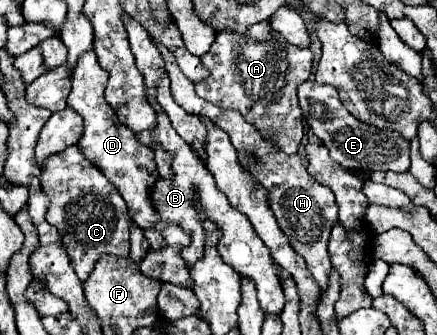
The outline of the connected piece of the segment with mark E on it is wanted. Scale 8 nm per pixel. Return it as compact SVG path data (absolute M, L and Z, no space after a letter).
M306 80L298 88L298 100L308 128L314 136L330 150L330 156L352 172L372 172L372 170L392 170L406 172L410 168L410 142L400 138L400 134L390 130L378 130L354 118L342 104L338 90L334 86L316 86Z

